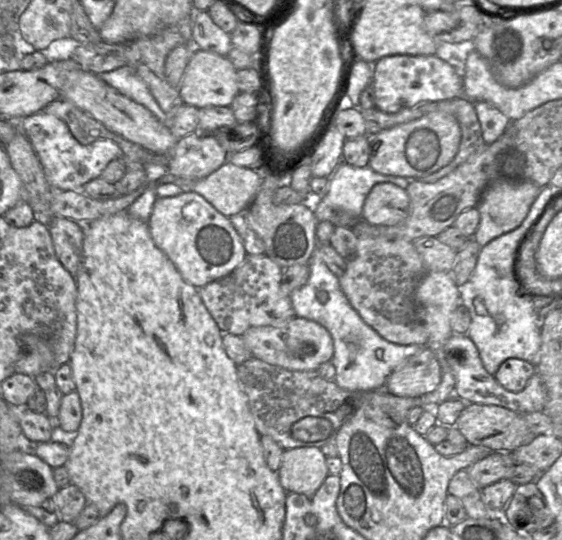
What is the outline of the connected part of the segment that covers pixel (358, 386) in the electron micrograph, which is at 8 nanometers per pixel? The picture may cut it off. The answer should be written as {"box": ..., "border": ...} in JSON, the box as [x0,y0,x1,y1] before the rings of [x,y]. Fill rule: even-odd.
{"box":[290,245,426,392],"border":[[[318,245],[309,261],[309,278],[305,285],[290,294],[296,317],[312,320],[330,333],[334,354],[331,359],[336,374],[334,382],[342,389],[365,392],[383,389],[389,375],[408,357],[420,353],[426,345],[399,345],[382,338],[367,325],[341,290],[339,279],[320,257]]]}

